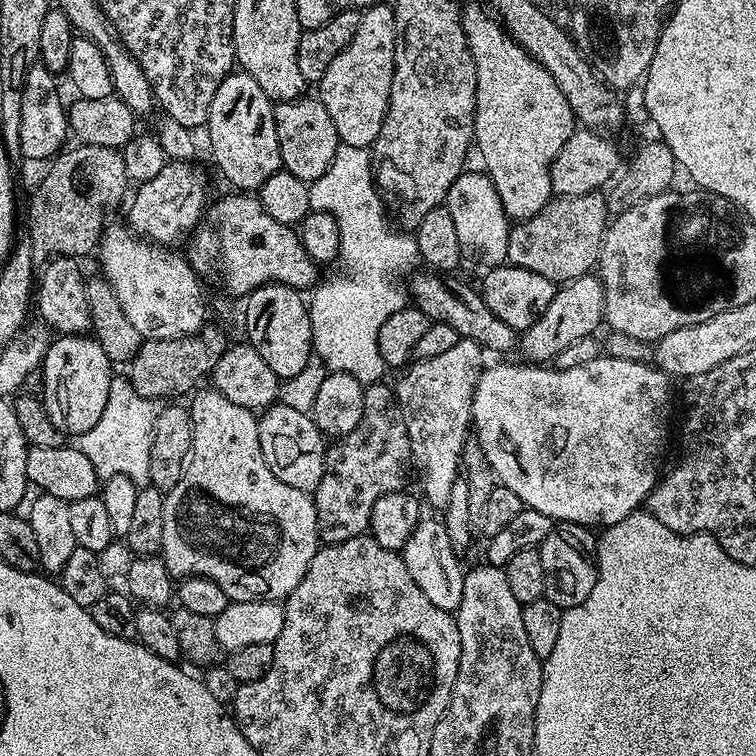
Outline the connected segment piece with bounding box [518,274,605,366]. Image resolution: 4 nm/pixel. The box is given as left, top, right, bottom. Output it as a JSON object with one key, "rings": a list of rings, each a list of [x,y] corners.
{"rings":[[[599,275],[579,276],[561,283],[550,306],[546,306],[546,310],[530,327],[523,329],[518,340],[518,352],[524,355],[521,357],[525,361],[537,366],[547,365],[555,361],[556,355],[566,350],[566,346],[578,342],[578,338],[593,335],[597,331],[595,328],[604,323],[604,287]]]}

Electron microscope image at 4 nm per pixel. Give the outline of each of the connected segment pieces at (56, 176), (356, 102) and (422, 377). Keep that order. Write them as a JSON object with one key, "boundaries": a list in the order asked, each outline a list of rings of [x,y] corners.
{"boundaries":[[[[93,144],[75,147],[61,151],[47,165],[48,173],[28,204],[26,239],[32,243],[32,263],[37,266],[54,256],[84,258],[87,252],[95,253],[106,227],[104,212],[110,211],[130,187],[123,155],[117,149]]],[[[373,3],[371,8],[363,9],[358,30],[354,30],[354,38],[350,38],[350,46],[330,62],[326,74],[322,74],[318,85],[318,98],[326,106],[326,114],[330,114],[330,122],[334,122],[334,130],[338,130],[341,144],[371,149],[378,138],[378,130],[382,130],[382,122],[388,113],[390,102],[390,86],[394,78],[396,65],[396,13],[393,5]]],[[[457,339],[450,350],[434,354],[434,358],[417,359],[394,383],[396,400],[406,422],[412,443],[412,457],[424,473],[420,476],[423,499],[436,510],[443,510],[450,502],[450,490],[461,475],[464,448],[470,443],[472,428],[472,398],[476,383],[486,361],[485,349],[473,340]]]]}

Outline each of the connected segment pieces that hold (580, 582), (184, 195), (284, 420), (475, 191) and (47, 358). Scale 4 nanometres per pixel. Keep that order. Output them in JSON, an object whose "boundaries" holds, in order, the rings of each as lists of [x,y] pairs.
{"boundaries":[[[[557,523],[539,544],[546,599],[554,602],[554,606],[563,610],[586,602],[586,597],[590,590],[594,590],[596,581],[597,543],[593,529],[585,528],[583,524]]],[[[169,160],[153,180],[145,180],[137,187],[140,189],[128,208],[126,219],[127,227],[137,237],[161,246],[183,245],[191,237],[206,212],[204,176],[196,166],[186,160]]],[[[277,402],[272,407],[263,409],[259,421],[262,454],[274,478],[278,478],[278,482],[286,482],[286,486],[294,486],[294,490],[315,493],[324,473],[326,437],[318,430],[311,415],[302,410],[294,410],[286,402]]],[[[471,170],[462,172],[448,191],[444,204],[453,215],[459,250],[465,261],[478,262],[486,268],[499,267],[507,261],[510,221],[498,198],[497,188],[487,173]]],[[[88,334],[57,335],[48,345],[48,353],[44,355],[42,371],[45,380],[42,399],[50,414],[50,422],[54,422],[54,426],[58,426],[58,430],[68,438],[80,437],[92,426],[96,426],[102,410],[106,407],[111,380],[114,377],[114,366],[106,358],[106,350],[102,350],[98,341]]]]}

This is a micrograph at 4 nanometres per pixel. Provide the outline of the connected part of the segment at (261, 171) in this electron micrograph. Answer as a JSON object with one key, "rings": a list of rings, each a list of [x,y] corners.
{"rings":[[[243,70],[233,71],[218,86],[214,102],[210,102],[210,114],[206,125],[208,144],[212,147],[212,160],[216,168],[233,184],[236,190],[259,190],[270,174],[281,171],[282,154],[278,150],[278,130],[274,126],[274,102]]]}

